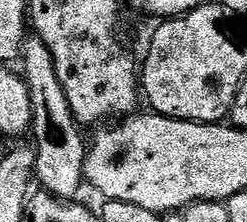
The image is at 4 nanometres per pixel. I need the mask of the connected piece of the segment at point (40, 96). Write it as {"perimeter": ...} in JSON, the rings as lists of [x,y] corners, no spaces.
{"perimeter":[[[31,34],[22,46],[21,63],[20,71],[32,101],[32,143],[38,149],[34,170],[37,182],[57,199],[77,200],[78,190],[84,187],[86,177],[88,143],[82,140],[83,128],[72,113],[72,105],[68,105],[68,97],[64,97],[60,77],[56,77],[56,61],[52,61],[52,52],[48,45],[44,45],[42,38]]]}

